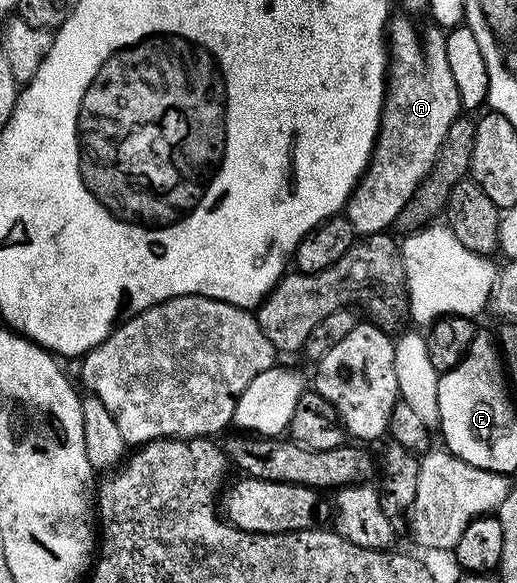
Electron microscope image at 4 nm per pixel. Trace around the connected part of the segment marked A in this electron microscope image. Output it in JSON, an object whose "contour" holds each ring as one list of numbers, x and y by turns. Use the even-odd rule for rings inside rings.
{"contour":[[390,18,387,24,387,86,385,103,381,106,381,128,377,130,377,141,373,144,373,155,369,165,357,182,357,187,349,195,349,202,343,208,346,219,351,221,358,236,379,235,394,226,400,211,411,201,417,188,428,177,429,170,435,165,440,147,447,137,452,123,462,114,463,108,455,77,451,77,451,65,447,63,446,32,436,25,429,25,425,40,413,28,414,20]]}

